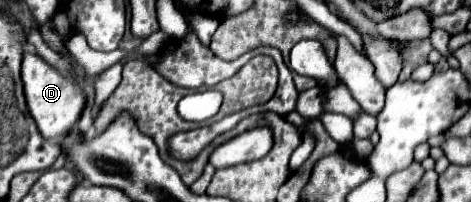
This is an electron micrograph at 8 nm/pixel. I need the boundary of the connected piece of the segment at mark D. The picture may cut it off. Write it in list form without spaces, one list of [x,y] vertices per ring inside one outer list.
[[[30,51],[24,53],[22,59],[22,81],[24,81],[24,95],[26,95],[30,115],[34,117],[42,137],[46,139],[66,137],[76,127],[86,107],[86,95],[82,91],[82,85],[72,75],[62,73],[60,69],[48,65],[40,55]]]

